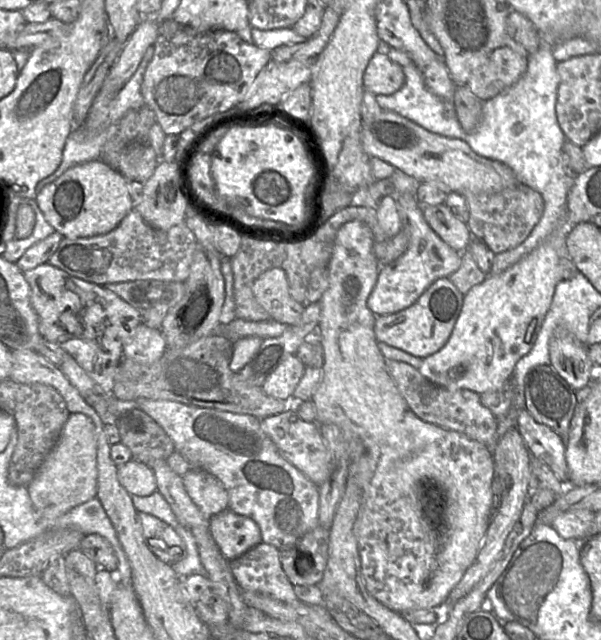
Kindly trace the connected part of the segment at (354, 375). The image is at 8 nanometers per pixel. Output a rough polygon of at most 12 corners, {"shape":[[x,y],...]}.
{"shape":[[360,221],[327,266],[311,398],[374,459],[367,591],[441,608],[493,517],[482,443],[418,418],[367,299]]}

